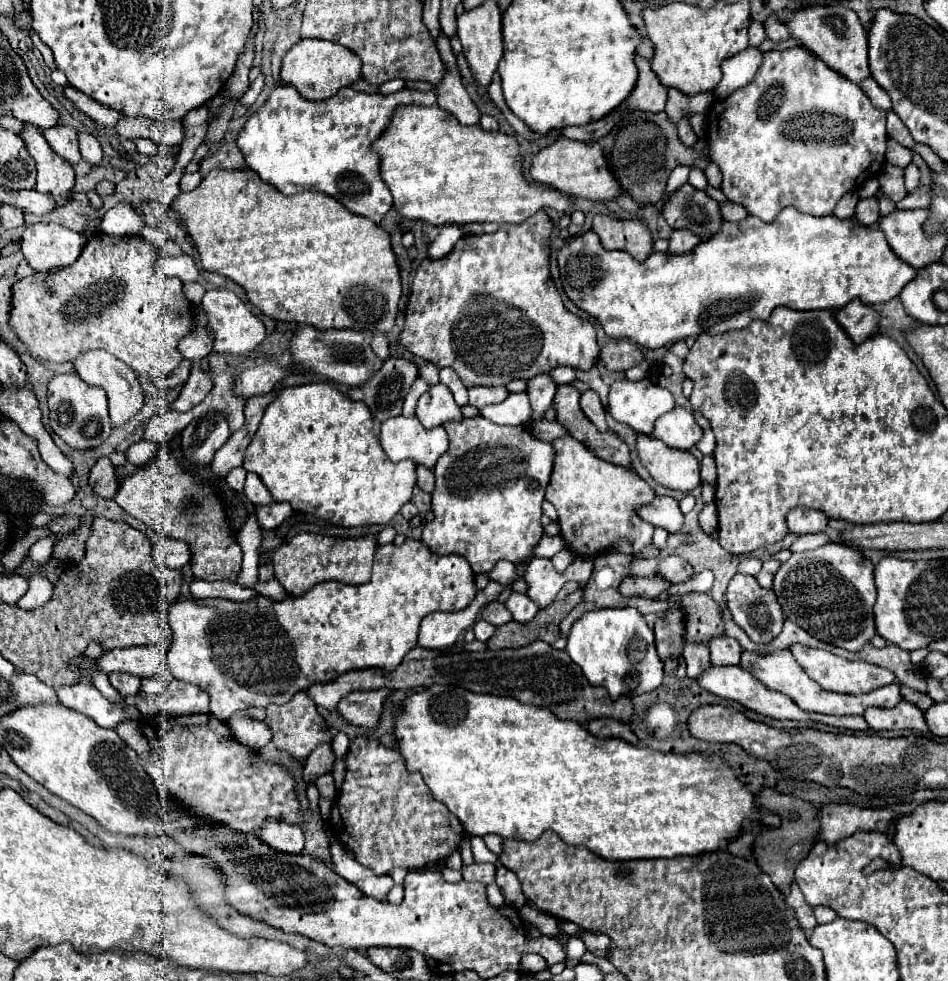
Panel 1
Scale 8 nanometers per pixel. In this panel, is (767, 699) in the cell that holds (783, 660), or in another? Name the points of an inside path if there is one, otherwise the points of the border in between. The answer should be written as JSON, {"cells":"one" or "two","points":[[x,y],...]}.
{"cells":"two","points":[[740,665],[741,668],[754,674],[755,678],[763,682],[768,689],[786,694],[801,710],[836,717],[847,715]]}

